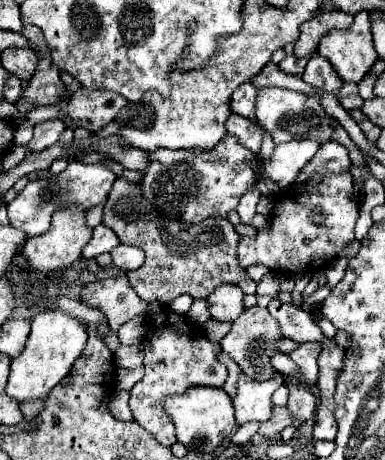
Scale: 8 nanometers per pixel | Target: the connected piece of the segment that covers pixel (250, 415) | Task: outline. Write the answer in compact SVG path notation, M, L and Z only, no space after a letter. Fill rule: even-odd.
M240 374L238 380L238 392L234 398L236 408L236 420L238 424L246 424L252 420L270 420L272 418L272 392L278 388L278 378L256 382L252 378L246 378Z

